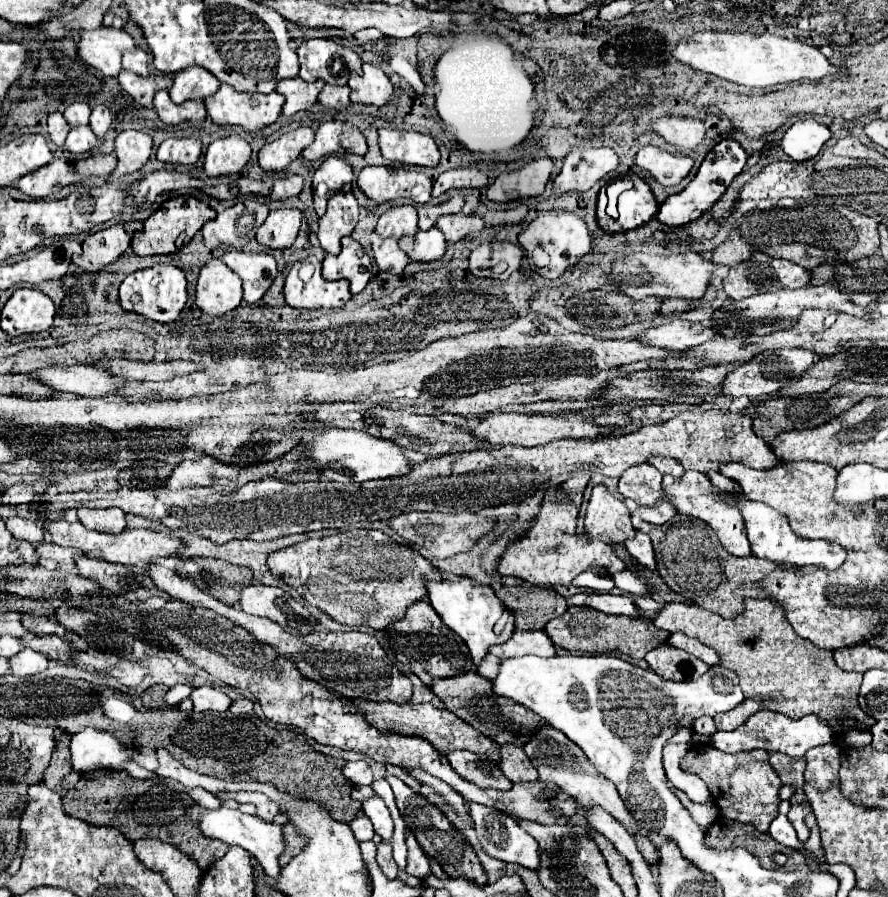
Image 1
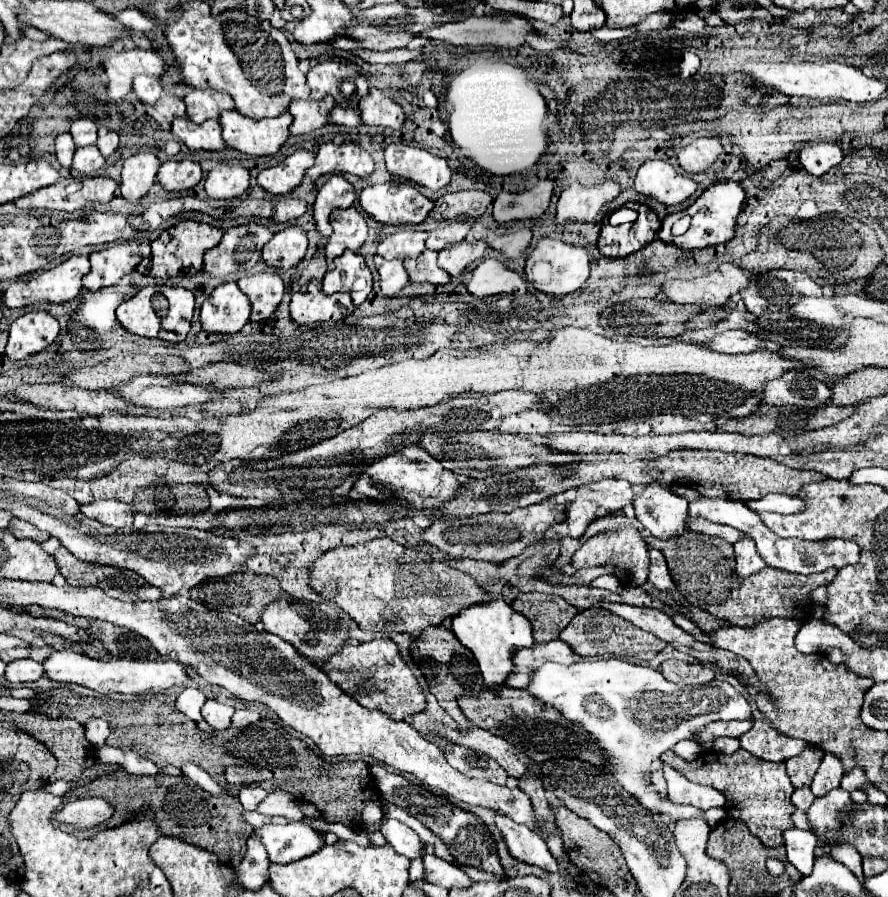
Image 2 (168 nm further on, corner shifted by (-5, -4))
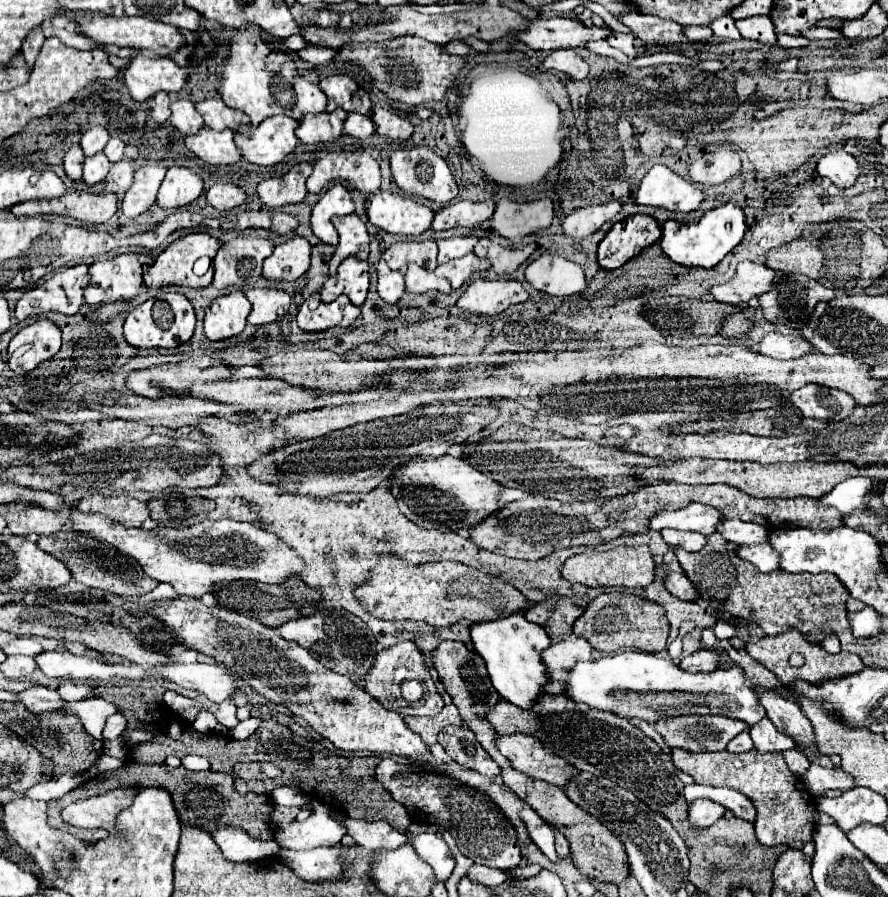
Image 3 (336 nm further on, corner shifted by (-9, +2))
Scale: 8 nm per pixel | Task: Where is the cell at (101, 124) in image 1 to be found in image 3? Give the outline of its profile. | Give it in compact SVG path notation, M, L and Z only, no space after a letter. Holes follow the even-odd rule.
M110 138L106 148L104 148L104 154L108 156L110 162L122 160L122 156L124 156L124 142L120 138Z

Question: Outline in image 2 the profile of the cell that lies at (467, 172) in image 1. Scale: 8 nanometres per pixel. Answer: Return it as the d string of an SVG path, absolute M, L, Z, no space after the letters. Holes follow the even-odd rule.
M466 190L466 192L446 192L434 204L430 218L434 220L452 220L458 216L478 218L492 204L492 196L482 190Z

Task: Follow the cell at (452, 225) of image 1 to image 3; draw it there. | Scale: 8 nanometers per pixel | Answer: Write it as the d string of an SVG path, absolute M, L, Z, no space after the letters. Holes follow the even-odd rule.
M474 252L462 256L462 258L456 258L456 260L450 260L446 264L440 264L436 266L436 274L438 276L444 276L450 280L452 288L460 288L464 282L468 282L472 276L488 270L488 260L486 258L478 258Z

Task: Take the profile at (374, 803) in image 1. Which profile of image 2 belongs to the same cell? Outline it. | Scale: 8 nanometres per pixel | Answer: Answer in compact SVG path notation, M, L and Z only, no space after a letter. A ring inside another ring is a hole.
M384 818L382 820L382 826L380 826L380 832L386 836L388 844L402 856L414 860L414 858L422 858L424 856L424 844L422 840L418 838L418 834L404 826L402 822L398 820L390 820L390 818Z

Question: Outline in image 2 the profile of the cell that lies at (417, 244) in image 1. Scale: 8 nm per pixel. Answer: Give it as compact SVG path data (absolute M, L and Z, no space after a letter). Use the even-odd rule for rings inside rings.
M426 250L424 256L418 256L416 260L404 260L404 268L410 276L410 282L430 282L434 286L448 284L450 276L442 268L438 268L436 258L436 252Z

